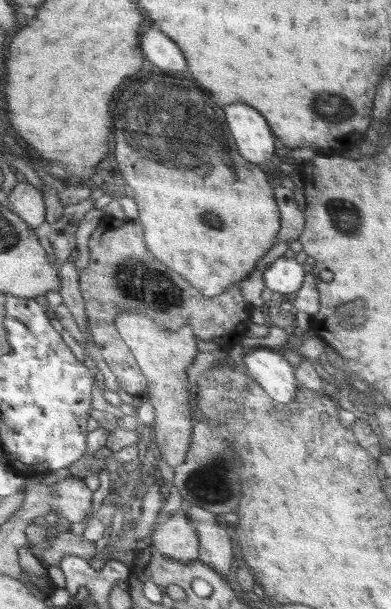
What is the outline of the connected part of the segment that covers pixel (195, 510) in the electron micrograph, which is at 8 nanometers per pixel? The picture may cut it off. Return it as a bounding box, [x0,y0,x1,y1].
[187,505,235,580]

